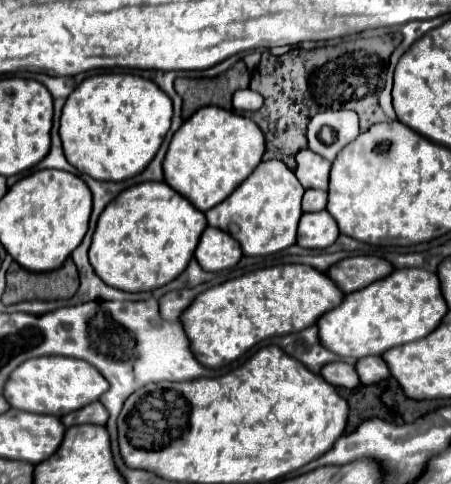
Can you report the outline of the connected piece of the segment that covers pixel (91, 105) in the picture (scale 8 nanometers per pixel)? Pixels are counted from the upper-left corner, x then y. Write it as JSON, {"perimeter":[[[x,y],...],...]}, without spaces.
{"perimeter":[[[126,73],[84,79],[66,99],[60,137],[64,155],[80,173],[100,181],[124,181],[142,173],[160,149],[172,119],[172,101],[156,83]]]}

